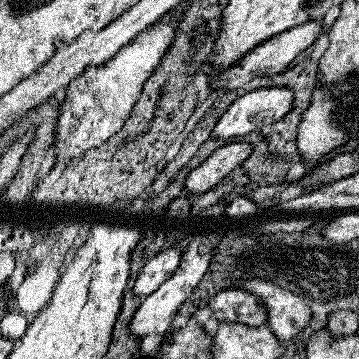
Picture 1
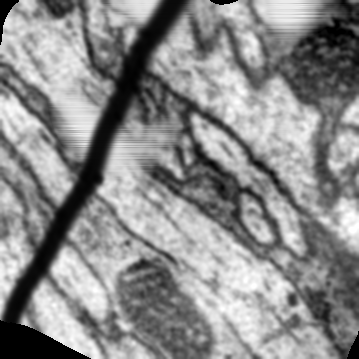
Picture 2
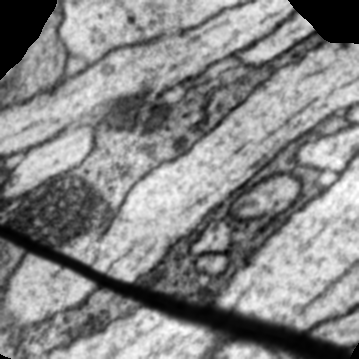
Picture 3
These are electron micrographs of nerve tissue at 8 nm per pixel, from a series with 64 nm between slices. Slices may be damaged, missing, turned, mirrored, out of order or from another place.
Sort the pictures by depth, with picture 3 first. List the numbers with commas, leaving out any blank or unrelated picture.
3, 2, 1

